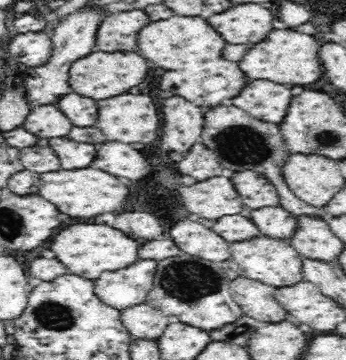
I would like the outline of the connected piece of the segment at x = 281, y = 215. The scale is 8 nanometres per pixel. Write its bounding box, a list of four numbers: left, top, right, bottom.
[248,206,298,240]

